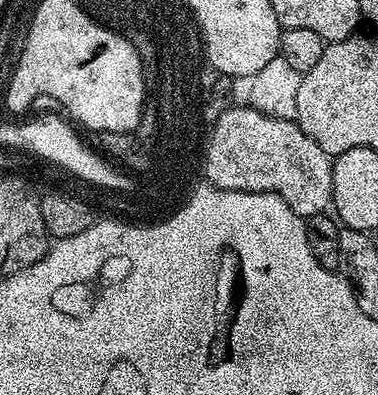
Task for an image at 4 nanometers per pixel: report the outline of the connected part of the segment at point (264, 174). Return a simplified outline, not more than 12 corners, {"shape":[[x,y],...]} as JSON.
{"shape":[[230,105],[204,177],[274,194],[333,204],[333,163],[293,118]]}

